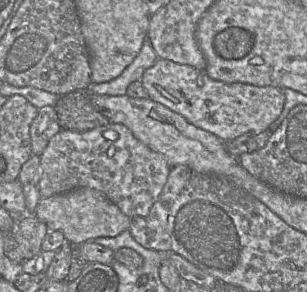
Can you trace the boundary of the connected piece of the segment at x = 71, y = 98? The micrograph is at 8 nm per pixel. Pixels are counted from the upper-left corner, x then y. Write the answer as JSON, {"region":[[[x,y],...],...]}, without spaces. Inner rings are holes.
{"region":[[[75,91],[60,96],[54,108],[61,129],[83,132],[109,123],[95,109],[87,91]]]}

